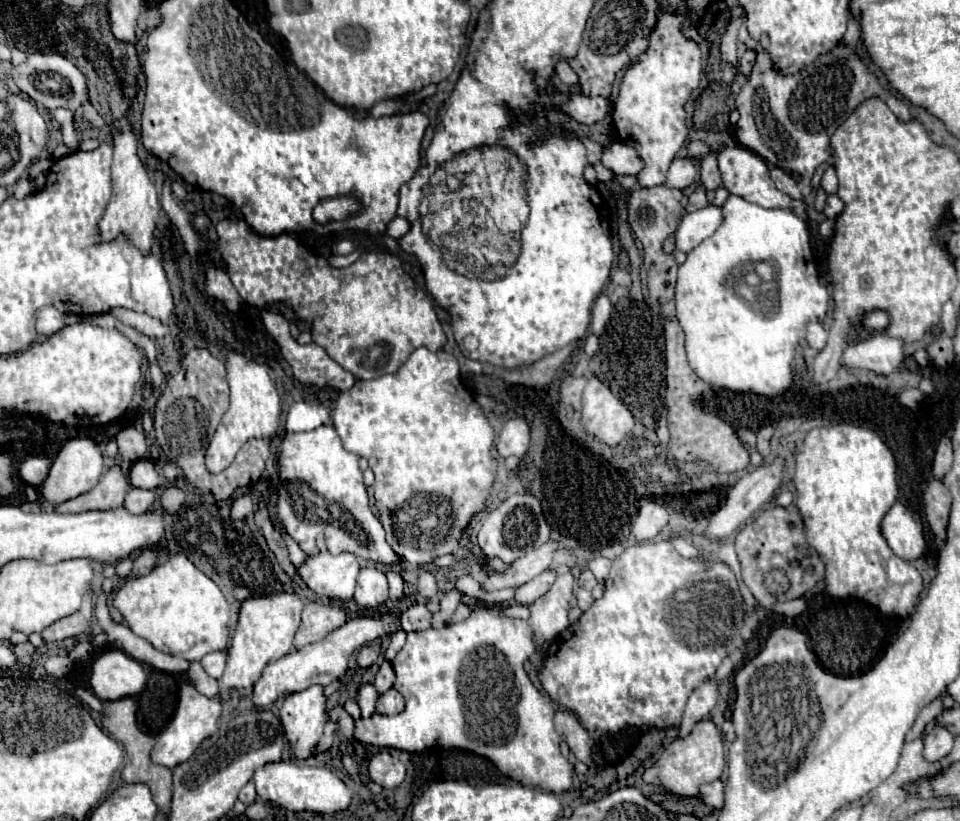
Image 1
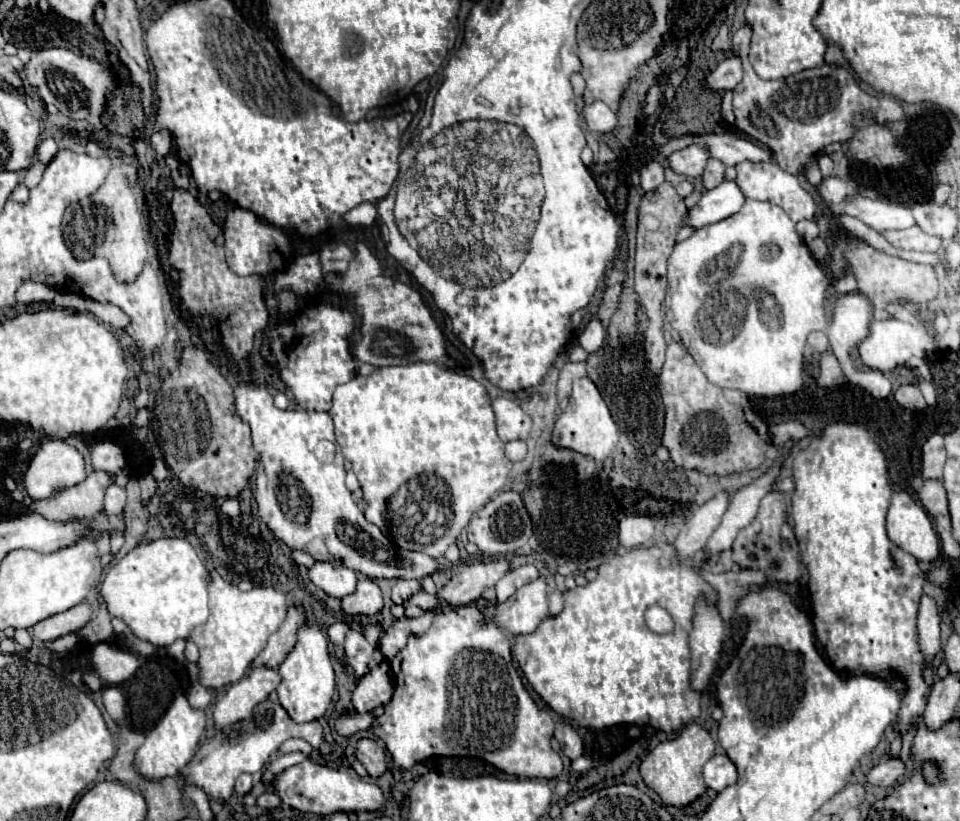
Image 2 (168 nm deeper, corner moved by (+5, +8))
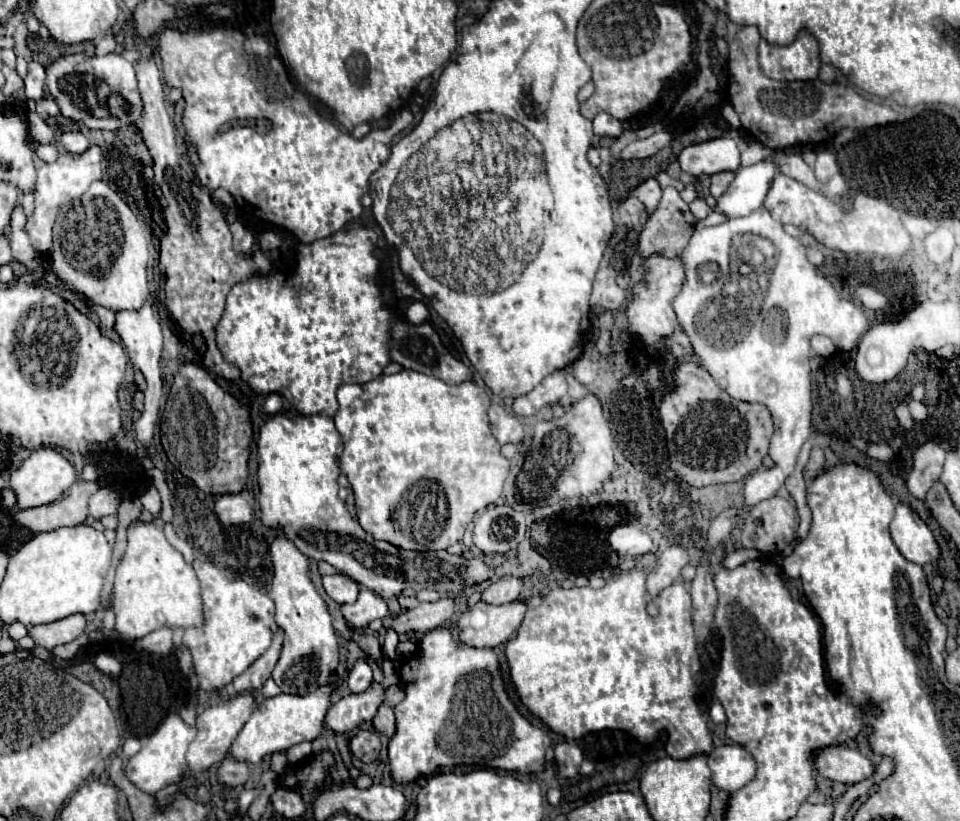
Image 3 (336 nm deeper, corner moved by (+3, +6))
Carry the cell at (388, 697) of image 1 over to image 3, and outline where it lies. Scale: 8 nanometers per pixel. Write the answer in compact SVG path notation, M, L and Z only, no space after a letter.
M373 681L363 693L349 693L341 697L325 717L325 725L333 733L349 733L357 729L361 723L367 723L377 713L379 705L385 699L385 691L381 683Z

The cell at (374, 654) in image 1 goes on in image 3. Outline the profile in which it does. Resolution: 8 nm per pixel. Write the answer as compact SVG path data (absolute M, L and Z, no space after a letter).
M367 657L357 659L353 669L349 671L349 679L347 679L349 689L353 693L361 693L361 691L365 691L371 685L371 681L373 681L373 669L371 669Z

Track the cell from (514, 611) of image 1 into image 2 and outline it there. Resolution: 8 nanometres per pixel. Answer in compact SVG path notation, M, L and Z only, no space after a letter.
M419 591L419 593L411 595L403 605L405 605L405 607L415 605L415 607L421 607L423 611L433 611L433 609L441 607L441 603L437 601L437 597L435 597L435 595L429 595L429 593L425 593L425 591Z

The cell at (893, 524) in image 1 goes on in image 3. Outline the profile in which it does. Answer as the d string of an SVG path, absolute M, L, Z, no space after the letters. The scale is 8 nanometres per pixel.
M897 503L897 513L891 521L891 539L901 555L917 565L937 563L941 557L939 545L927 523L905 503Z

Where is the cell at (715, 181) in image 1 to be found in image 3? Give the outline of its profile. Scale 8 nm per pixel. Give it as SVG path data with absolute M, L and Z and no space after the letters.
M721 171L721 173L711 175L711 195L715 199L721 197L721 193L727 189L727 185L733 181L733 177L735 177L733 171Z

